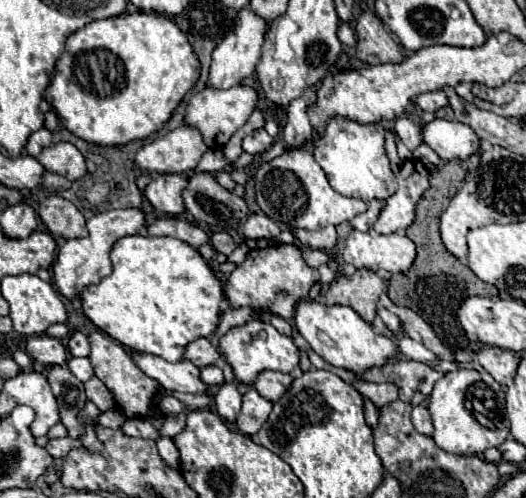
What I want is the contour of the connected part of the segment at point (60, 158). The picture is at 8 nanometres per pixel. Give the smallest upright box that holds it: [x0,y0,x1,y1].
[38,143,86,175]

